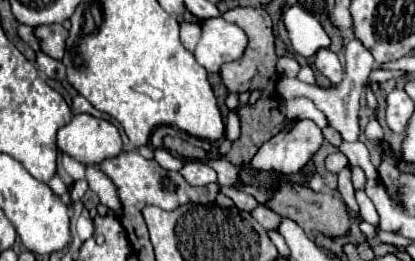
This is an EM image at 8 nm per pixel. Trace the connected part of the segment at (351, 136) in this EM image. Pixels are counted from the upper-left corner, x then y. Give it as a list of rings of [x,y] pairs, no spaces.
[[[354,38],[346,46],[346,74],[344,74],[344,80],[336,88],[318,88],[318,86],[304,84],[298,78],[282,76],[278,80],[278,84],[276,84],[276,94],[280,98],[286,98],[286,100],[294,98],[294,96],[306,96],[306,98],[310,98],[326,114],[330,126],[334,130],[338,130],[346,142],[356,142],[358,134],[360,134],[360,128],[358,128],[358,110],[360,110],[362,88],[366,86],[366,80],[368,80],[368,74],[370,74],[372,68],[374,68],[374,56],[370,54],[370,50],[366,50],[366,46],[358,38]]]

